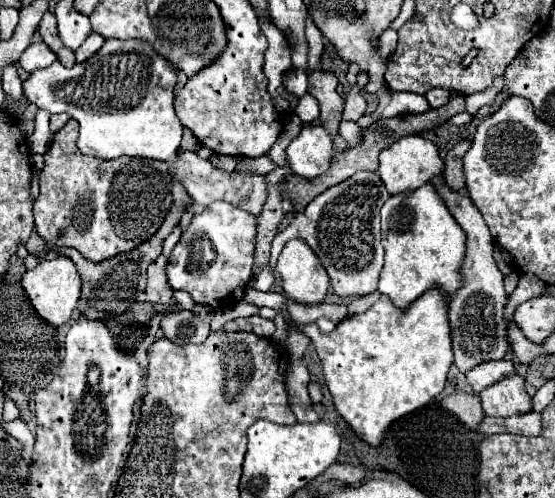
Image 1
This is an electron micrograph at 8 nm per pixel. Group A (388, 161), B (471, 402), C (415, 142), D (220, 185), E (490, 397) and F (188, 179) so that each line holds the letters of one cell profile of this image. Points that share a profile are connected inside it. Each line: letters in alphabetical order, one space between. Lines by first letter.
A C
B
D F
E

